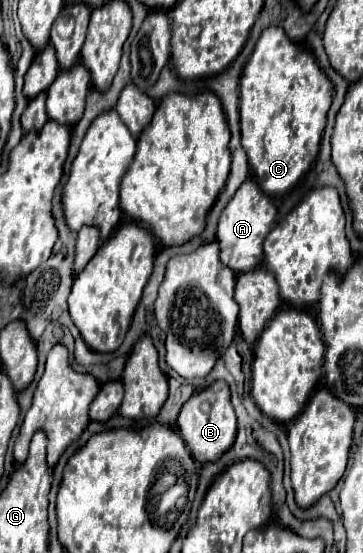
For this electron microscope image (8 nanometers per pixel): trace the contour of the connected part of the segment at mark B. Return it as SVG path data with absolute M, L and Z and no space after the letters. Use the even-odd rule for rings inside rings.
M215 381L211 387L195 393L181 407L181 413L179 413L179 419L177 419L177 429L179 429L179 435L181 435L183 443L191 451L193 459L197 459L199 463L217 461L225 451L229 451L229 447L235 441L235 433L237 433L237 417L235 417L233 405L229 401L227 383ZM203 407L207 407L207 409L203 409Z

